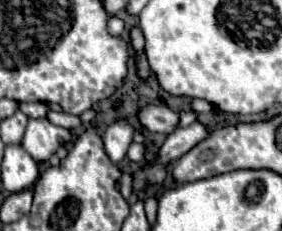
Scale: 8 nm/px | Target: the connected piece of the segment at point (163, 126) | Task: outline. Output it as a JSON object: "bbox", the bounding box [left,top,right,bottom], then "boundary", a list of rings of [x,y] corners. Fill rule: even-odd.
{"bbox":[139,105,179,133],"boundary":[[[149,105],[143,111],[139,111],[141,123],[153,131],[153,133],[173,133],[179,127],[179,113],[169,109],[167,105]]]}

